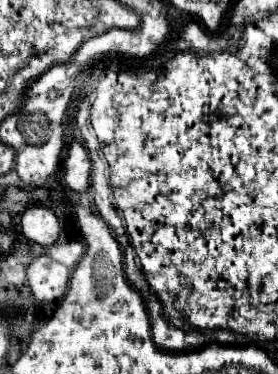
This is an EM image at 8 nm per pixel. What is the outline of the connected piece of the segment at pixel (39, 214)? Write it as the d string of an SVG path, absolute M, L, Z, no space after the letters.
M31 207L25 211L23 219L23 235L31 239L33 243L39 243L43 247L49 247L59 237L59 223L57 215L49 207Z

